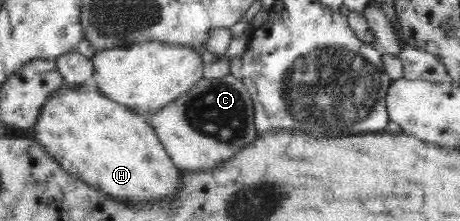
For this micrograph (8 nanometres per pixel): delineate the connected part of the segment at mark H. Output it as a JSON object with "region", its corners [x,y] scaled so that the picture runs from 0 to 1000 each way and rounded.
{"region":[[[141,380],[96,471],[74,570],[74,624],[91,652],[100,688],[128,729],[128,747],[152,787],[191,828],[226,878],[239,878],[257,905],[291,905],[335,923],[348,905],[380,896],[391,833],[391,760],[376,733],[354,652],[346,638],[337,579],[320,525],[300,516],[265,471],[237,452],[200,380],[143,394]]]}

